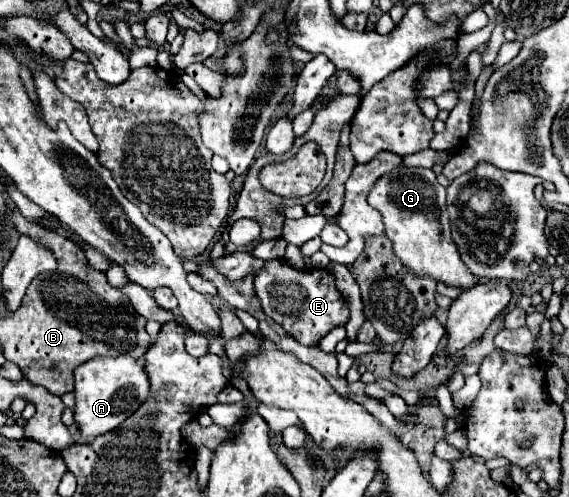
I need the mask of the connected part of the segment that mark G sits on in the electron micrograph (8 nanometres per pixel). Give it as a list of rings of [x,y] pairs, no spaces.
[[[400,164],[392,172],[386,172],[372,186],[372,192],[368,192],[368,204],[382,214],[386,236],[394,242],[396,256],[410,272],[416,276],[436,278],[450,286],[470,288],[476,284],[476,276],[464,268],[450,234],[446,188],[438,184],[436,174],[430,168],[408,168]]]

